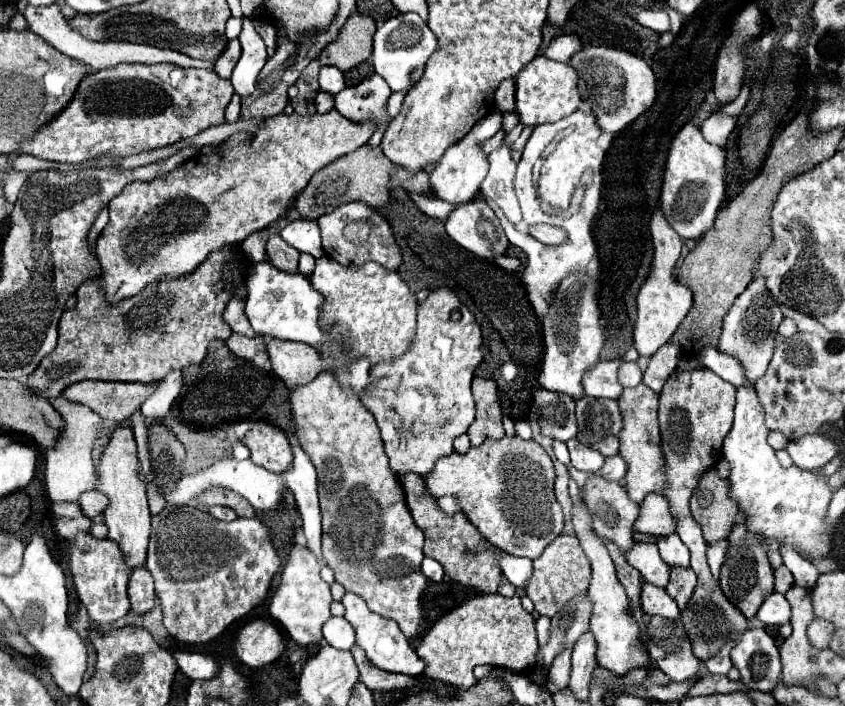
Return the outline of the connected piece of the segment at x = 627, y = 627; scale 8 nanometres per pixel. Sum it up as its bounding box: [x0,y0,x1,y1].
[573,502,653,676]

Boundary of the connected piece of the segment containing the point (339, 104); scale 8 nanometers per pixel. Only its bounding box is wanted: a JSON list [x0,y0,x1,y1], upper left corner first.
[335,74,391,128]

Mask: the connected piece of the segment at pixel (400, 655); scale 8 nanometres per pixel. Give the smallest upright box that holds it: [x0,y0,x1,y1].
[343,592,425,676]

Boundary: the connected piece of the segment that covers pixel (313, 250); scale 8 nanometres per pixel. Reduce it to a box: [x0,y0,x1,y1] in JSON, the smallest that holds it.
[283,220,323,256]

